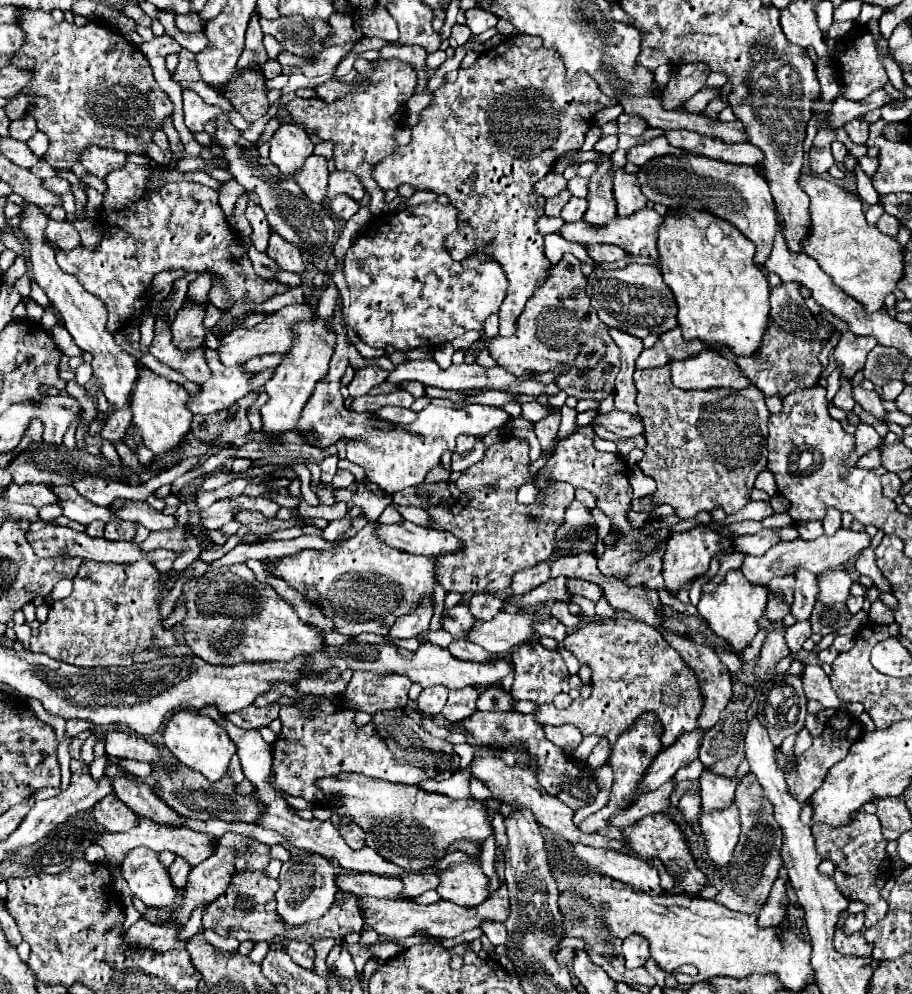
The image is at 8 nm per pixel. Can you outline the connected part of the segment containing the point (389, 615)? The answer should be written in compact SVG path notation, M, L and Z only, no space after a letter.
M368 522L354 538L340 542L338 546L334 546L330 550L300 550L294 556L286 556L286 558L272 562L272 566L274 566L272 576L284 580L296 592L306 594L308 588L314 588L318 592L316 604L334 622L334 632L340 632L340 634L362 634L362 632L388 634L388 630L392 628L396 618L410 614L412 610L416 610L416 606L420 604L420 600L424 596L434 594L434 584L436 584L434 560L384 546L374 534L374 524L376 522Z

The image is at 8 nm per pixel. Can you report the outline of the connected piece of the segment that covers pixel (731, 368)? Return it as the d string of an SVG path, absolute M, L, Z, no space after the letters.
M702 352L696 358L672 362L672 380L678 388L748 388L752 382L744 378L736 362L722 358L718 352Z

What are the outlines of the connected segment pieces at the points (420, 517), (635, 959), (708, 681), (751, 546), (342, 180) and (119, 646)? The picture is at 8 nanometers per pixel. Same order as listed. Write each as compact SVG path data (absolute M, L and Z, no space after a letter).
M398 506L398 512L400 512L400 516L402 516L404 520L410 520L410 522L420 524L420 526L424 526L424 524L428 526L426 516L424 516L424 508L414 508L414 506L406 508L406 506Z
M626 938L624 940L624 948L622 948L622 956L626 960L626 968L640 968L644 966L644 962L650 958L648 954L648 942L644 938Z
M664 634L664 640L670 642L670 646L684 658L684 662L694 670L694 674L698 674L698 682L700 682L700 692L704 694L704 710L700 712L700 718L698 718L698 728L700 730L710 730L718 718L720 718L720 712L724 710L724 706L728 704L730 696L732 696L732 688L730 688L730 670L726 668L726 664L722 664L722 660L716 656L716 652L708 646L702 646L702 644L694 644L690 638L684 638L684 636L678 636L678 634Z
M763 528L762 532L758 532L754 536L738 536L738 538L734 538L732 544L734 544L734 548L738 552L760 556L770 546L774 546L776 542L779 542L779 528Z
M332 172L330 174L330 184L328 184L328 198L324 202L324 206L328 206L332 202L332 198L336 194L348 194L350 198L354 198L356 202L360 202L366 194L360 178L356 178L356 174L352 172Z
M140 560L136 564L118 566L118 564L100 564L100 562L82 562L76 578L74 578L74 590L68 598L58 600L50 606L48 620L40 624L38 636L30 638L30 650L48 654L54 660L68 662L72 666L130 666L134 662L148 662L152 658L160 658L158 648L164 646L176 646L176 638L172 630L164 630L160 616L158 616L158 590L162 588L162 582L168 576L160 578L158 570L146 562Z

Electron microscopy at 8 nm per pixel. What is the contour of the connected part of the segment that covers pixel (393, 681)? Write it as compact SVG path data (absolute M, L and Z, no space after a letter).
M358 670L352 674L342 698L356 710L376 714L378 710L404 708L412 682L406 676L380 676L376 672Z

